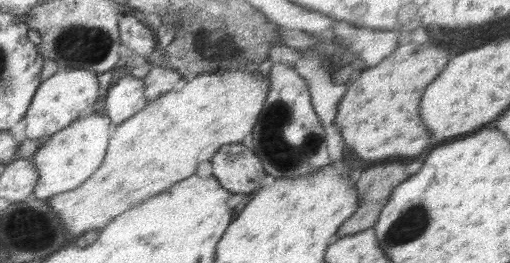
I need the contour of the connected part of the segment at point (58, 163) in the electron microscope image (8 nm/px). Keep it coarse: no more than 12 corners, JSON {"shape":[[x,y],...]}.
{"shape":[[91,111],[47,138],[31,159],[35,195],[86,184],[105,164],[116,131]]}

